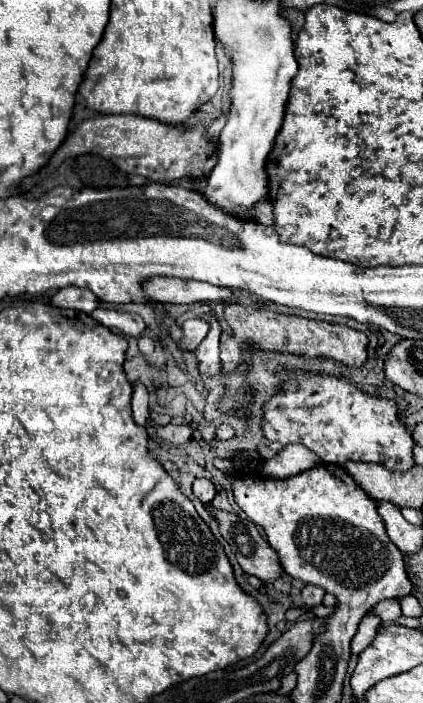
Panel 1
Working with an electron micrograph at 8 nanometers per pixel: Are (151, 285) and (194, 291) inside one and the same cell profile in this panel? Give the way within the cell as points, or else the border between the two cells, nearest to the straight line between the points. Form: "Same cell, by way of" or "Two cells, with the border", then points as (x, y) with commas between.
Same cell, by way of (165, 294)

